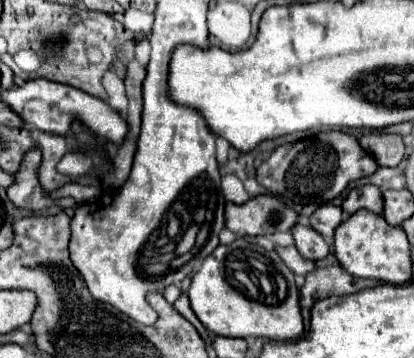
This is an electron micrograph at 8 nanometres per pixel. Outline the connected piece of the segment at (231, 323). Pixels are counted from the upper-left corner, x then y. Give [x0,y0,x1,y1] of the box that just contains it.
[188,244,304,340]

